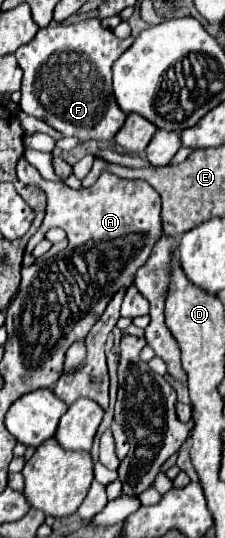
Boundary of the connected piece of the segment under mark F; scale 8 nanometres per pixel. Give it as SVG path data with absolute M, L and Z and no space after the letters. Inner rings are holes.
M84 19L70 25L48 25L36 33L36 37L22 45L16 51L16 59L20 69L24 71L22 77L22 99L20 109L32 117L46 121L50 127L60 131L64 137L78 137L80 141L96 139L96 141L110 141L124 125L126 113L118 109L116 97L112 93L112 63L134 43L134 37L118 39L110 29L102 27L100 19Z

